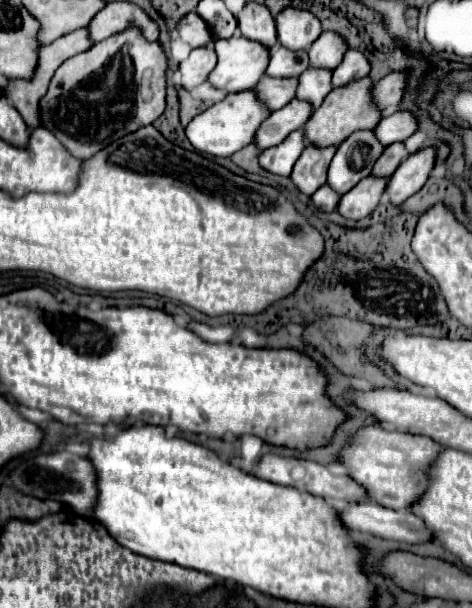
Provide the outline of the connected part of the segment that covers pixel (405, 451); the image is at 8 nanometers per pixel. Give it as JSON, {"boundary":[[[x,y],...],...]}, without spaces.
{"boundary":[[[368,426],[358,432],[352,444],[340,456],[340,462],[350,470],[352,478],[366,488],[368,498],[378,502],[380,506],[394,510],[408,510],[408,504],[414,496],[420,496],[420,488],[424,488],[424,480],[420,480],[420,468],[424,464],[432,464],[432,456],[444,448],[428,436],[412,436],[402,432],[388,432],[380,426]]]}

